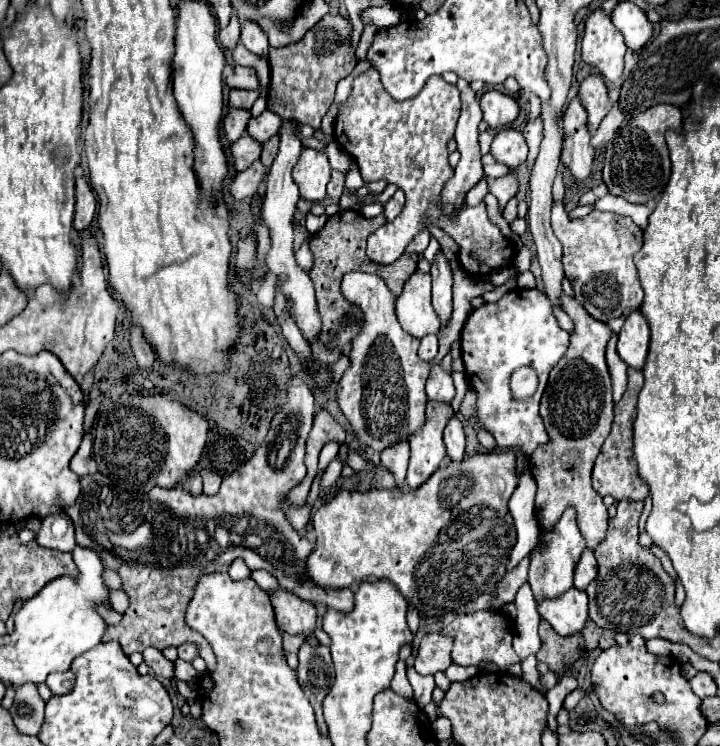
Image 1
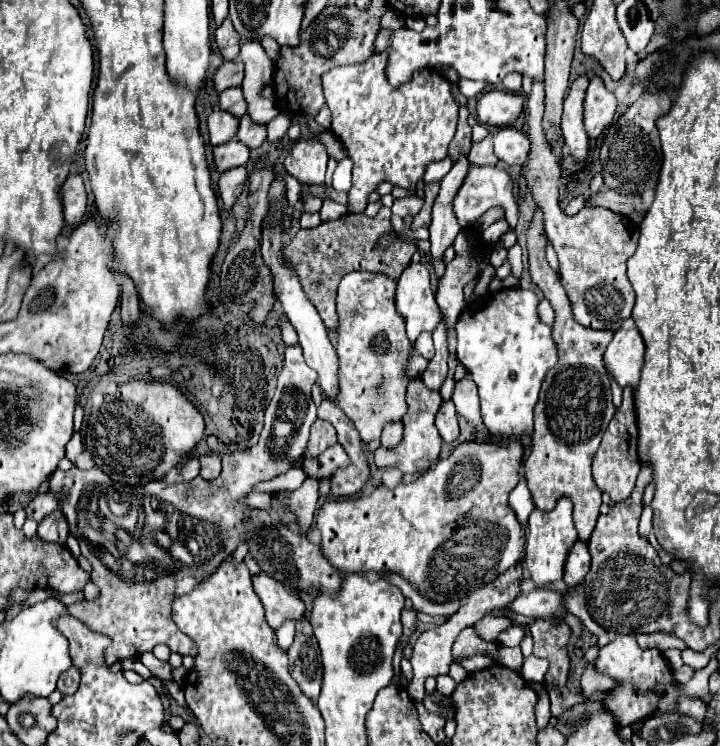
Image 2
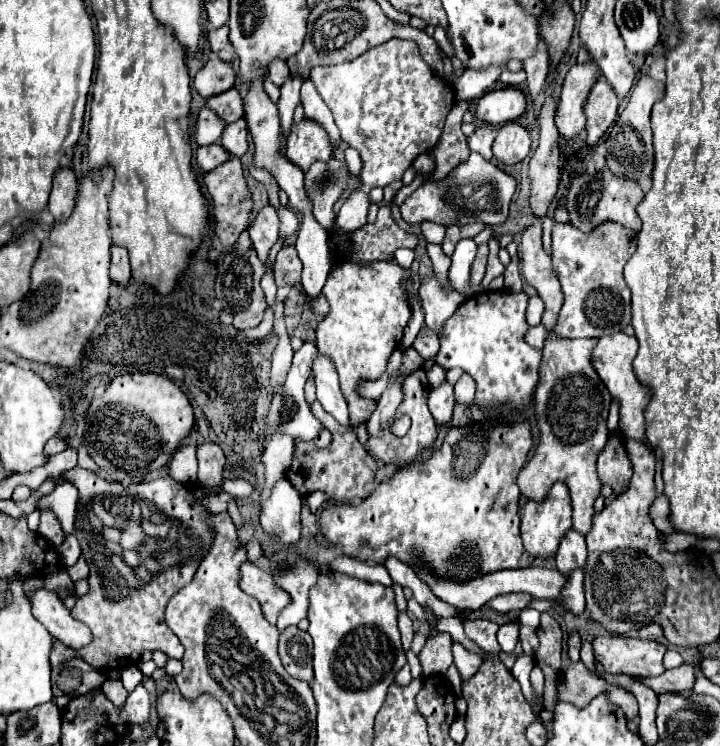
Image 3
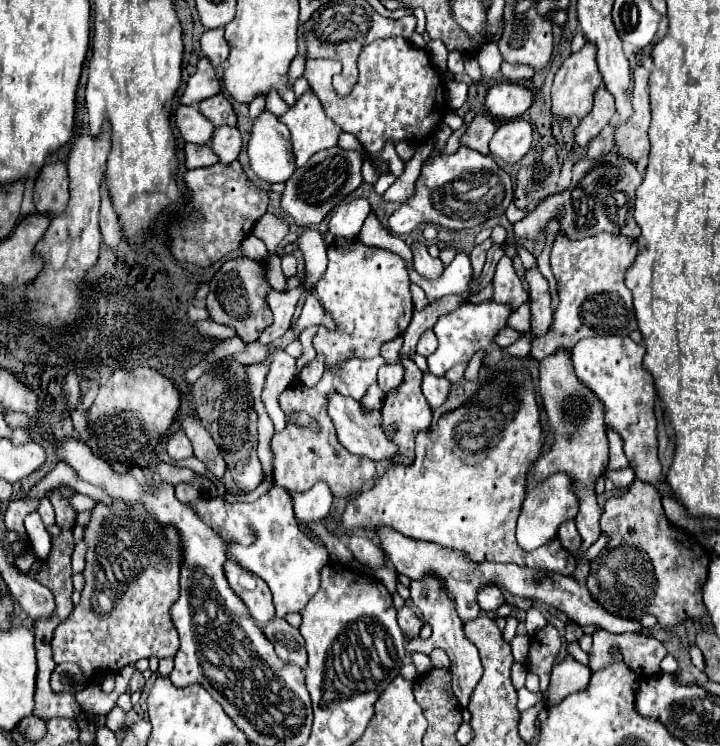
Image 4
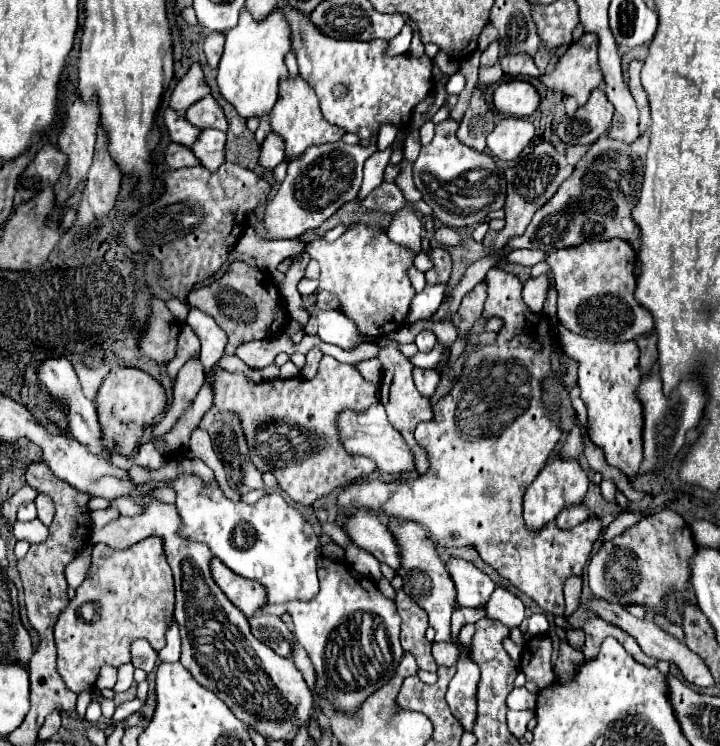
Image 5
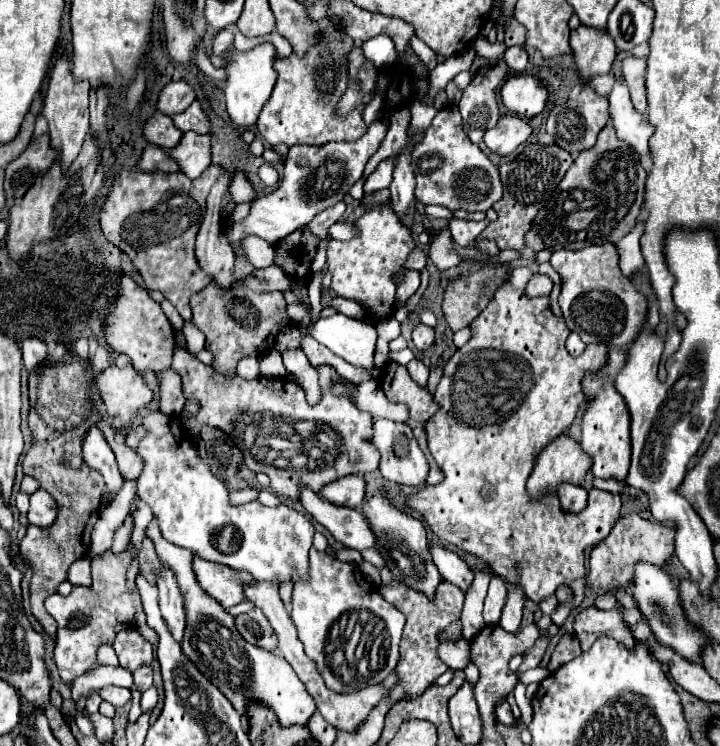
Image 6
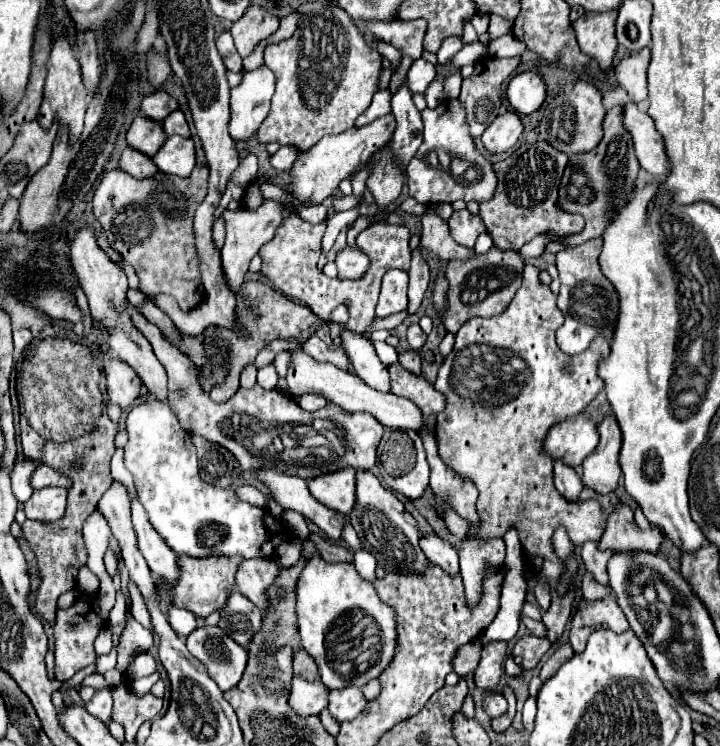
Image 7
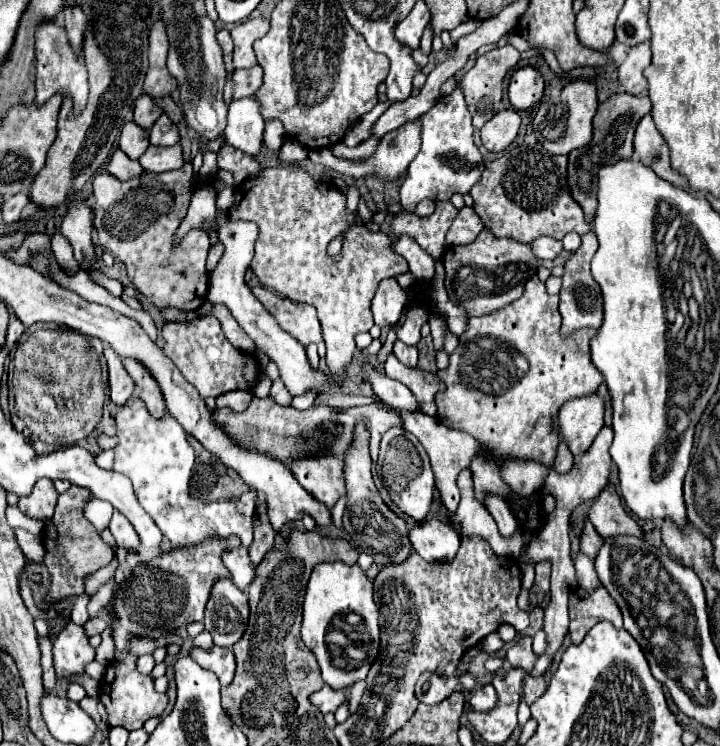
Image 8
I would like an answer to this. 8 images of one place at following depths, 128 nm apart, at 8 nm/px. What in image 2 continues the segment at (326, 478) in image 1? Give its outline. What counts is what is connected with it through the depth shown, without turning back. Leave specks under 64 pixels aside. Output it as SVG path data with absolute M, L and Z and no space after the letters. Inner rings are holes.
M306 478L306 482L288 494L288 506L298 518L298 526L302 530L308 530L316 512L316 502L318 502L318 480L316 478ZM250 492L250 496L246 496L242 502L246 506L250 506L250 508L262 508L262 510L266 510L266 508L270 508L270 494L268 492L262 492L262 494Z

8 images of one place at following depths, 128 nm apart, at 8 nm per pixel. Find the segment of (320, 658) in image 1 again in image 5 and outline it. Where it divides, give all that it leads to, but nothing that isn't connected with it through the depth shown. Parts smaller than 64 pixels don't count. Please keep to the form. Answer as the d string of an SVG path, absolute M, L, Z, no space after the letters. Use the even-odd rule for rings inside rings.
M256 612L254 616L248 618L248 622L250 622L252 634L260 642L264 642L266 646L270 646L280 656L286 656L286 658L292 656L292 650L290 650L292 632L290 632L290 628L278 616Z

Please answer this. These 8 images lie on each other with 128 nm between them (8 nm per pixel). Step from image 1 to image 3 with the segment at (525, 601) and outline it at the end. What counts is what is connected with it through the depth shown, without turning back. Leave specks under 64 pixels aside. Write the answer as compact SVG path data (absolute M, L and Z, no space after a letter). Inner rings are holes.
M506 624L500 626L498 630L498 644L504 652L514 652L514 646L518 642L518 626L516 624Z

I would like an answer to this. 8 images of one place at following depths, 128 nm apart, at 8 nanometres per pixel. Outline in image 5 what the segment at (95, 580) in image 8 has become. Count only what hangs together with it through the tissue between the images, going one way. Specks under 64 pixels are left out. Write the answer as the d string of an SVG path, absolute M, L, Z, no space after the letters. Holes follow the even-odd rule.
M88 544L84 552L66 566L66 582L70 588L78 588L84 582L86 572L90 568L90 550L92 550L92 544Z

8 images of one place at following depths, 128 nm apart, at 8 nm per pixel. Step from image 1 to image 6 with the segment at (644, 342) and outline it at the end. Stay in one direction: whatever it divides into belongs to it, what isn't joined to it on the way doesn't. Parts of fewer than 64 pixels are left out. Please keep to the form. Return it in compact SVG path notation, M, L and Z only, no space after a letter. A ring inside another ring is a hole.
M570 332L568 340L566 340L566 350L572 354L572 356L580 356L582 350L584 350L584 344L580 340L580 336L576 332ZM614 350L608 356L608 364L594 376L584 376L584 392L588 394L588 410L582 416L582 448L592 456L590 472L598 478L624 480L630 468L630 414L624 398L614 388L614 378L624 364L624 352Z

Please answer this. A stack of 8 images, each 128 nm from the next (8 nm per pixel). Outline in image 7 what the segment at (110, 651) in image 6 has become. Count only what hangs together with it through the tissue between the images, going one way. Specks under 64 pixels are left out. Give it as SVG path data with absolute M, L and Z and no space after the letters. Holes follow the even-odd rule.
M102 628L102 632L96 636L96 640L94 640L94 650L96 650L98 656L108 654L108 652L112 650L112 634L110 634L108 628Z

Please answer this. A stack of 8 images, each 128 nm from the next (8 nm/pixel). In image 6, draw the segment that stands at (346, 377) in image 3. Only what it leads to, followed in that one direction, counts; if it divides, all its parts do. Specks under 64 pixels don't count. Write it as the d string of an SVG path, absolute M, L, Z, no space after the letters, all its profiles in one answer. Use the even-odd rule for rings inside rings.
M390 202L380 204L372 210L368 210L358 222L358 236L348 240L348 242L338 242L338 240L330 240L328 244L328 270L332 274L332 288L338 296L350 298L360 302L374 318L388 318L394 312L394 292L396 292L396 278L394 274L400 274L404 270L404 260L410 254L412 248L416 248L410 230L398 220L398 216L392 212Z

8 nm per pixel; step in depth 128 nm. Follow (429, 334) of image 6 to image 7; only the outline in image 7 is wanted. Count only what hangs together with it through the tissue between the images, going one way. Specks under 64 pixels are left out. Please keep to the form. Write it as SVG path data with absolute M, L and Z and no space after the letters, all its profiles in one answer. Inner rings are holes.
M412 324L408 328L408 332L406 332L406 340L408 340L408 344L410 344L412 350L420 350L422 344L426 342L426 334L422 332L422 328L418 324Z

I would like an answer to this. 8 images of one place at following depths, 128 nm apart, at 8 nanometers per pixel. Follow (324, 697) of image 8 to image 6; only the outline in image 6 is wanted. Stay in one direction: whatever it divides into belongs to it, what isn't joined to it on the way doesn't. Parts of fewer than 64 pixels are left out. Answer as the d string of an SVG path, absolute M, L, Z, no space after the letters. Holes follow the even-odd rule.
M150 522L150 526L146 528L146 534L156 544L158 558L174 570L180 590L186 600L188 624L186 624L186 632L184 632L184 640L182 640L184 654L194 664L198 664L198 670L204 672L204 676L208 676L208 680L212 680L212 684L216 684L220 688L220 692L232 702L232 706L240 714L246 712L248 700L260 700L276 712L278 722L282 726L306 724L310 720L310 716L316 712L316 702L312 700L312 696L308 694L304 684L300 684L296 672L292 672L292 666L284 658L280 658L268 650L262 650L258 646L248 644L234 630L236 628L234 618L230 614L226 614L224 608L216 600L206 596L202 592L202 588L196 584L194 570L192 570L194 554L190 550L168 544L162 538L156 522Z

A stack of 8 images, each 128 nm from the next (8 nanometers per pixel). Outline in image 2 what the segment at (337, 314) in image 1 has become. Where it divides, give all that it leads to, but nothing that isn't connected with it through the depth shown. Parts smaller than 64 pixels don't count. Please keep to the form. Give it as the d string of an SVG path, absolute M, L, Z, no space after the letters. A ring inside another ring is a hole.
M380 208L376 218L368 218L364 214L346 214L340 220L322 222L316 228L300 230L290 244L284 246L284 258L288 260L290 268L300 276L300 284L304 286L304 294L318 310L326 328L336 328L336 286L340 278L352 270L368 270L368 272L382 272L398 280L400 272L410 264L412 254L416 252L414 242L404 242L396 236L391 246L382 250L380 236L392 230L390 226L390 208Z

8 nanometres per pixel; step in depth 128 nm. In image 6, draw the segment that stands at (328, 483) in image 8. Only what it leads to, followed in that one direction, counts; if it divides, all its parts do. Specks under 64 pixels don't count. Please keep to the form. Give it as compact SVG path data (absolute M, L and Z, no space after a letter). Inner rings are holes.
M344 476L332 484L326 484L320 490L320 496L332 504L348 506L348 508L360 508L366 494L366 482L362 476Z

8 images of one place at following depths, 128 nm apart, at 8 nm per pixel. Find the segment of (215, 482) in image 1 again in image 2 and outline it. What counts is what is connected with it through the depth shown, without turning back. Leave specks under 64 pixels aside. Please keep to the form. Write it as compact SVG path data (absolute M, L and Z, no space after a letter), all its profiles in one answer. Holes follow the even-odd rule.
M210 452L210 454L202 454L200 456L200 464L202 464L202 470L200 470L200 476L204 480L214 480L220 476L220 456L216 452Z

